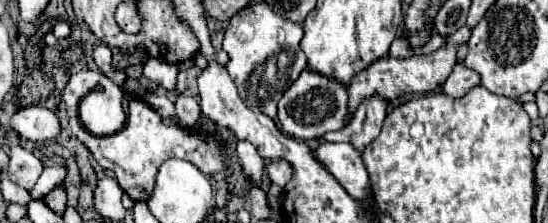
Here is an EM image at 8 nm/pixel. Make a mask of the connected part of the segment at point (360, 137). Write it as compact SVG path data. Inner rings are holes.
M373 94L371 98L365 98L359 108L355 110L349 126L337 132L325 134L321 140L325 142L349 142L363 154L363 150L379 136L379 130L383 126L383 118L387 116L387 100Z

